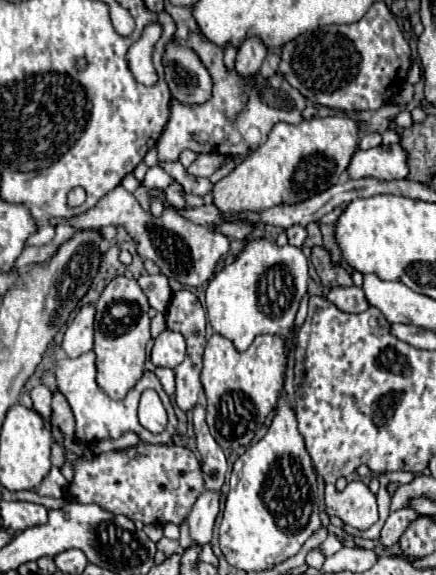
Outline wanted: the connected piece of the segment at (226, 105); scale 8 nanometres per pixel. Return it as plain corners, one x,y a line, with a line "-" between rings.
191,33
185,45
189,45
189,49
193,49
209,69
215,81
213,97
205,105
195,107
187,107
173,101
171,117
155,145
161,161
179,159
179,153
183,149
191,149
195,153
251,155
259,145
267,141
267,135
275,123
303,121
305,97
297,89
293,89
281,75
275,75
269,81
261,75
253,75
245,81
235,71
225,69
223,51
205,37
201,37
201,33

